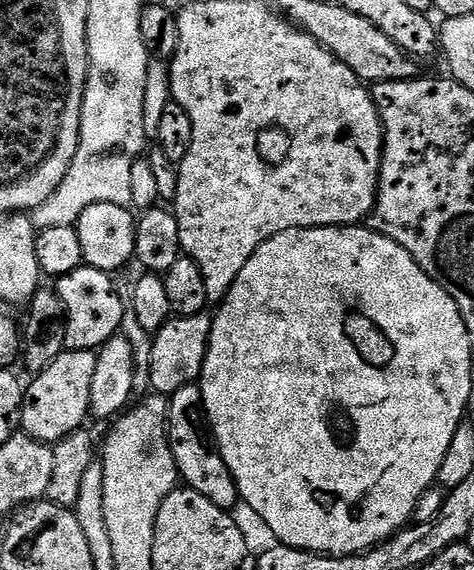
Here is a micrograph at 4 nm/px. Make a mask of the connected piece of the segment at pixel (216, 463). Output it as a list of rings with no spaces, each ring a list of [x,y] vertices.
[[[194,382],[180,386],[168,397],[169,414],[165,425],[165,437],[169,439],[169,449],[175,458],[178,477],[203,498],[215,502],[215,506],[233,510],[239,504],[235,478],[231,478],[231,470],[227,470],[227,462],[223,462],[217,441],[203,419],[201,402],[201,385]]]

